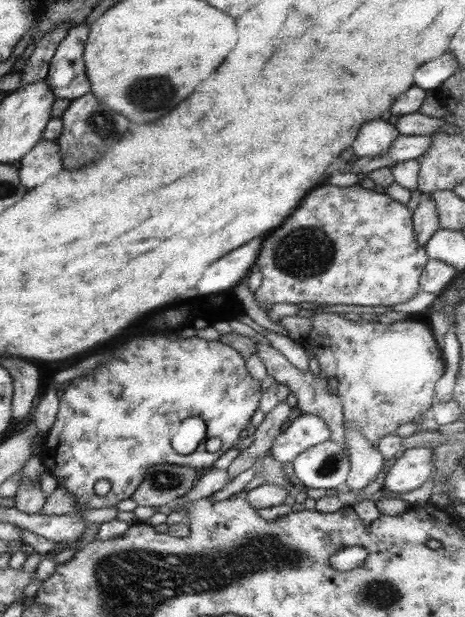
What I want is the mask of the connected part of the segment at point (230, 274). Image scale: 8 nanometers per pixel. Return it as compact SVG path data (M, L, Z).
M269 231L260 237L254 237L254 241L242 245L242 249L234 249L234 253L228 253L226 257L214 261L214 265L210 265L210 269L206 269L206 273L202 275L202 281L198 281L198 295L218 295L242 282L255 265L268 235Z

